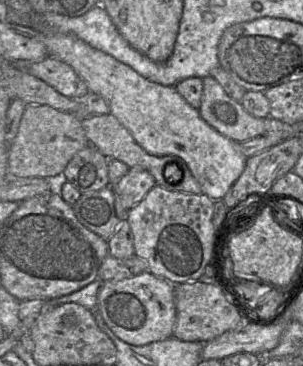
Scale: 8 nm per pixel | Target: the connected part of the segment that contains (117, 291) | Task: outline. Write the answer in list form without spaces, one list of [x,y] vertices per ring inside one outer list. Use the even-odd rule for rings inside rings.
[[[151,272],[103,282],[98,306],[110,330],[130,345],[143,346],[173,337],[177,319],[174,285]]]

